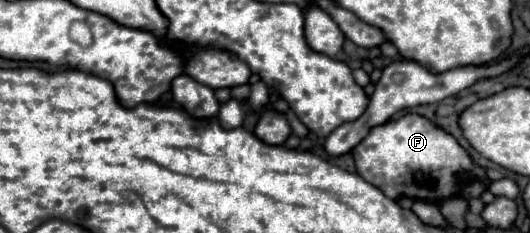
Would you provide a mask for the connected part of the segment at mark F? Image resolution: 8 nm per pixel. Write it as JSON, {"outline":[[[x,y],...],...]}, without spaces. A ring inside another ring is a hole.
{"outline":[[[404,115],[392,123],[374,127],[362,141],[362,157],[356,159],[358,175],[376,185],[386,197],[398,199],[400,195],[408,195],[430,203],[454,195],[460,183],[468,179],[472,167],[472,157],[456,139],[420,115]]]}

